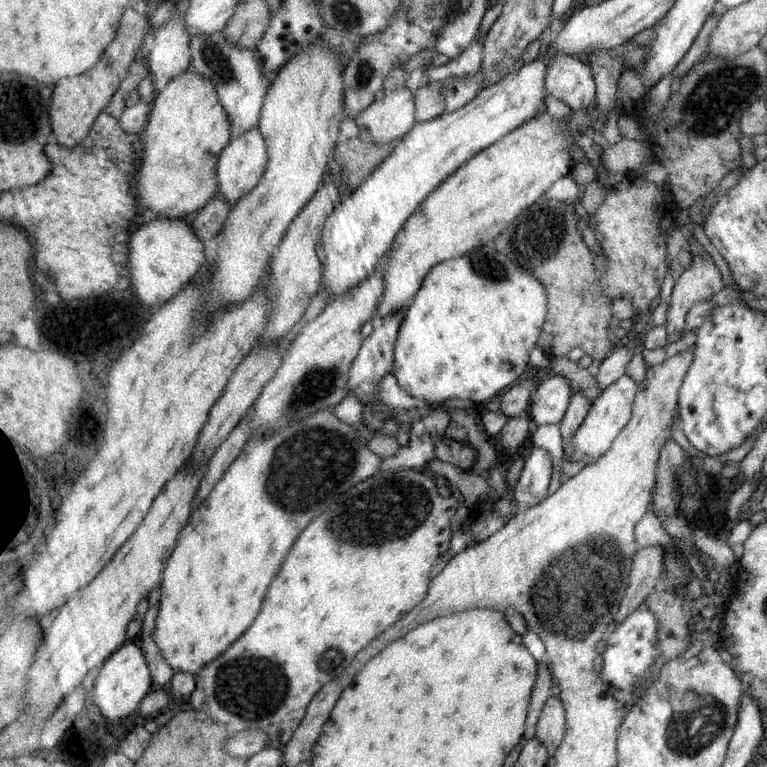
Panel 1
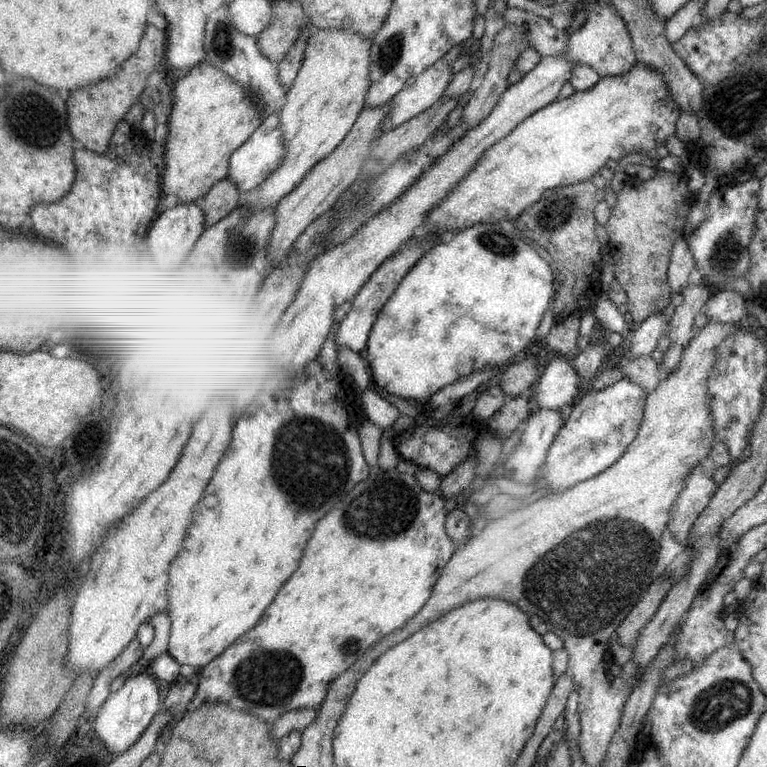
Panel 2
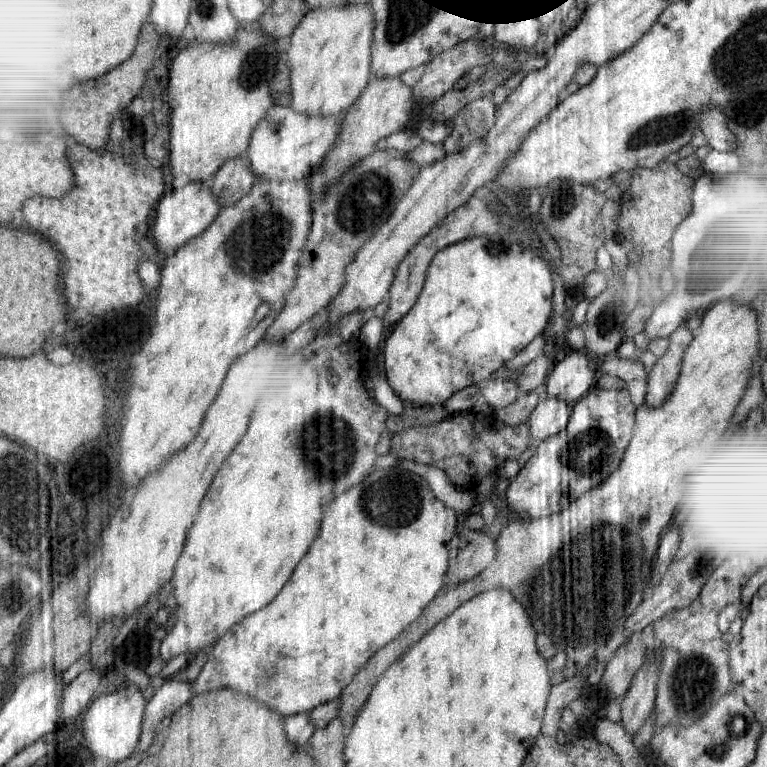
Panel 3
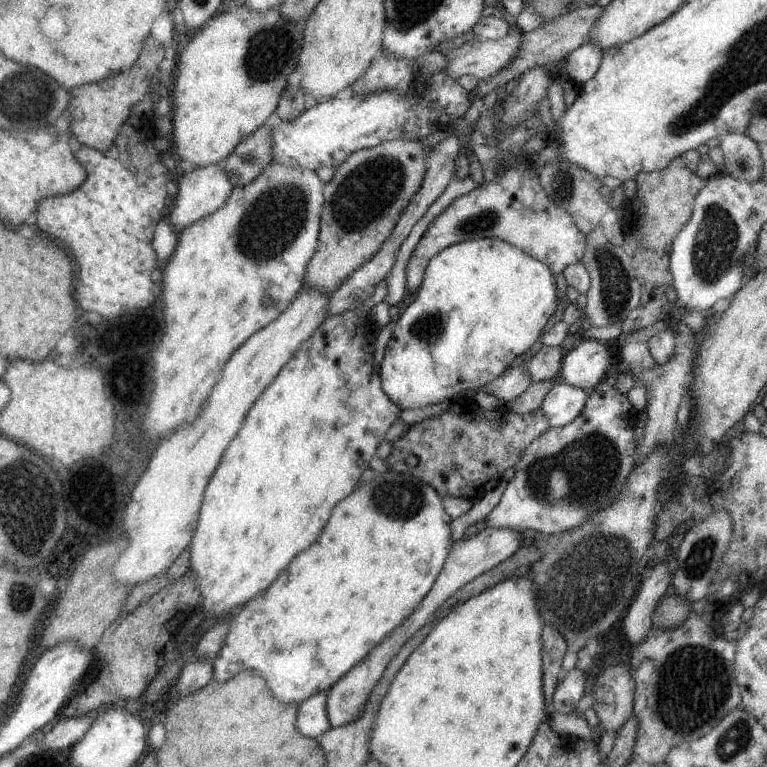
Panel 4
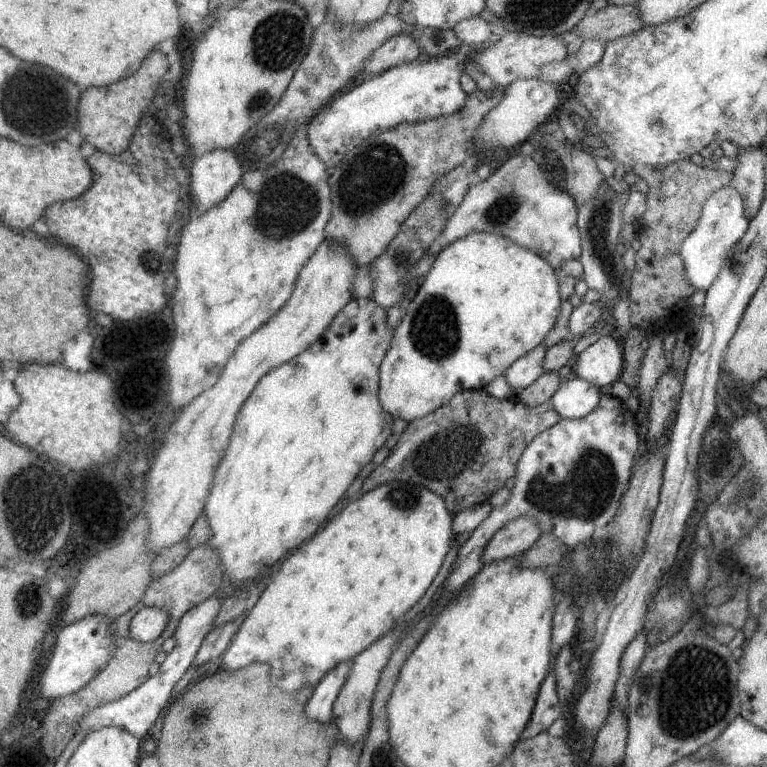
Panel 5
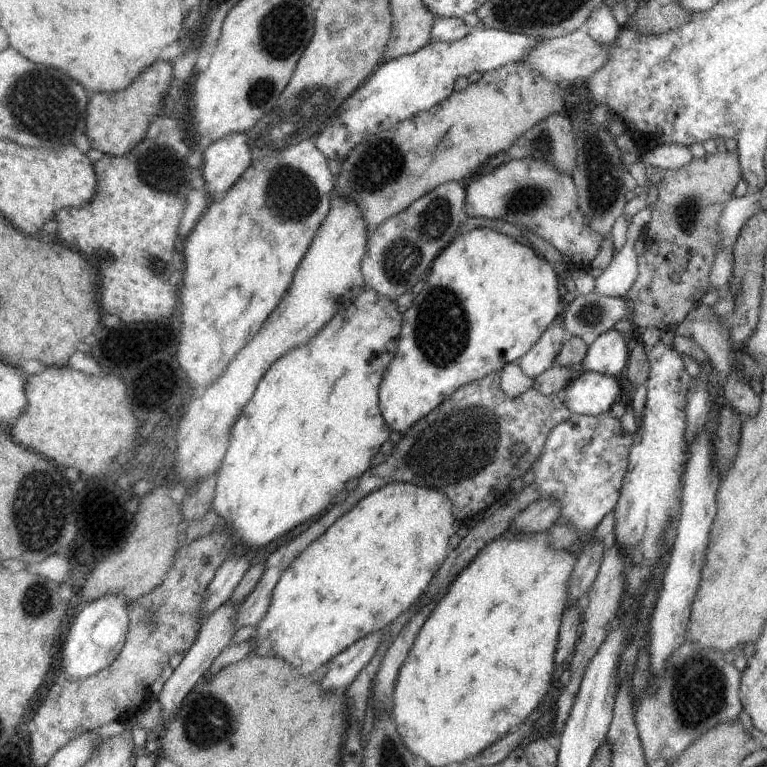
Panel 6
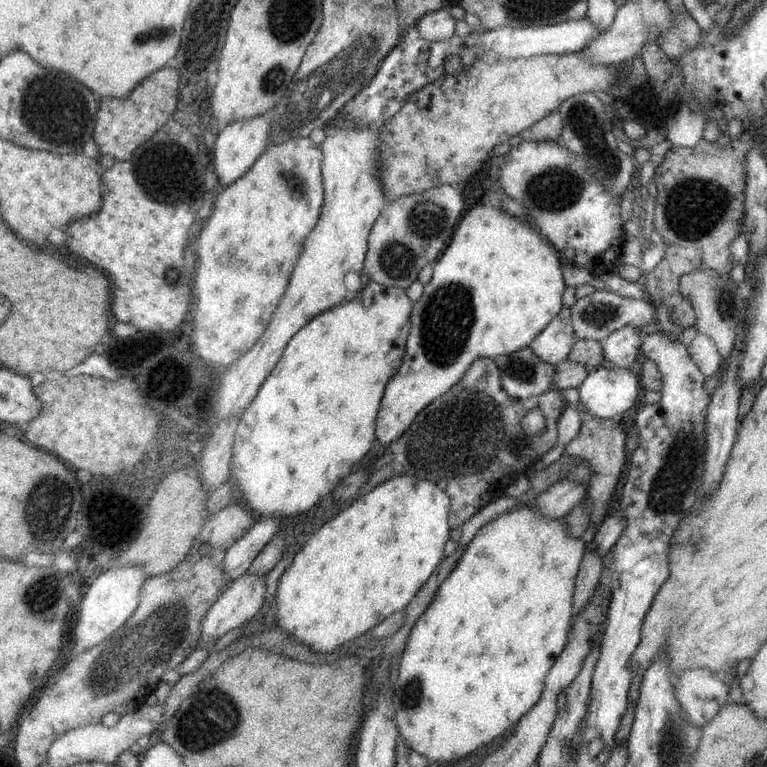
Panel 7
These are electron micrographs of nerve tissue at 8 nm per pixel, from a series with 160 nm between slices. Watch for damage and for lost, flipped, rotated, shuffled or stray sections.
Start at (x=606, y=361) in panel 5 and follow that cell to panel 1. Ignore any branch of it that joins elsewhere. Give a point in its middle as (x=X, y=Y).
(x=551, y=401)

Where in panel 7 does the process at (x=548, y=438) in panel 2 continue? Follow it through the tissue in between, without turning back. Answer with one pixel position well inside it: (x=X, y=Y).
(x=610, y=391)

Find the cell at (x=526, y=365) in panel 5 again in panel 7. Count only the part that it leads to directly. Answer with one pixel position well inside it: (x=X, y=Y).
(x=555, y=344)

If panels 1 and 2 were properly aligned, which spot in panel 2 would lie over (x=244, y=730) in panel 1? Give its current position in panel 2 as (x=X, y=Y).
(x=259, y=724)

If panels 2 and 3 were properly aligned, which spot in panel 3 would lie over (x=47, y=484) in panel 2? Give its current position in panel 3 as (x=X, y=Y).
(x=49, y=496)

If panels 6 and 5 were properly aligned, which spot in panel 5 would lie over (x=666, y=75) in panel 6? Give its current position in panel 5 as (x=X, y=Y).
(x=666, y=75)

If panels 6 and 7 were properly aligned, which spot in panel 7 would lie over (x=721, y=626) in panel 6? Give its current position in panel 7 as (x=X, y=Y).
(x=718, y=628)

